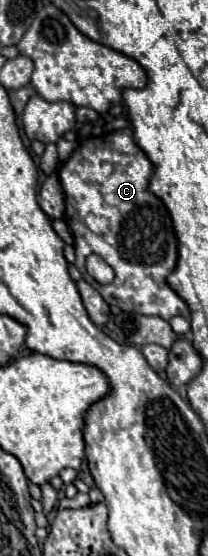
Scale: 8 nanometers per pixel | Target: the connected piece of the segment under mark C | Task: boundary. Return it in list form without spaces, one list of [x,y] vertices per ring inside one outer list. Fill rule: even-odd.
[[[132,129],[90,137],[76,147],[58,171],[58,179],[66,195],[64,221],[74,235],[74,265],[108,305],[118,305],[122,311],[158,315],[162,319],[170,319],[174,315],[188,319],[190,311],[186,301],[170,289],[166,281],[178,263],[178,239],[166,205],[148,189],[152,173],[154,165],[134,143]],[[88,213],[106,217],[110,221],[108,233],[92,233],[84,223]],[[92,253],[100,255],[114,269],[116,277],[110,285],[100,285],[86,273],[84,261]]]

